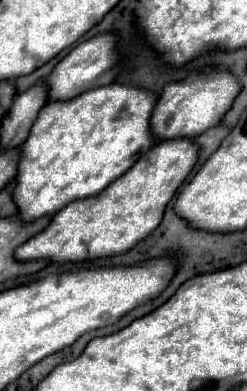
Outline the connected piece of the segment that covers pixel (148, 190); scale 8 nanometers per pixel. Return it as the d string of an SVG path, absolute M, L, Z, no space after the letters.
M186 138L154 144L126 174L110 182L100 194L74 200L62 208L62 212L54 214L52 222L40 234L16 250L16 258L78 262L124 254L160 224L166 204L174 198L176 190L198 162L198 152L198 144L194 140L186 142Z

